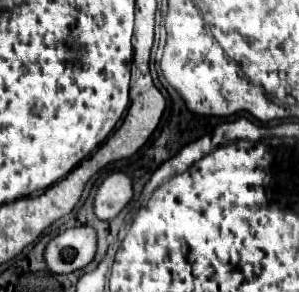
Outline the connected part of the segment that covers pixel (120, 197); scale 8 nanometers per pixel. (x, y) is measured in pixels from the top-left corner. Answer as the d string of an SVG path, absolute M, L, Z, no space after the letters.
M115 172L103 180L95 196L95 214L101 220L115 218L133 198L133 182L127 174Z

